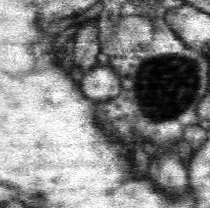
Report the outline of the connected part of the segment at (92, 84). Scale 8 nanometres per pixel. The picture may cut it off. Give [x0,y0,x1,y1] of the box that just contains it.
[79,66,121,104]

